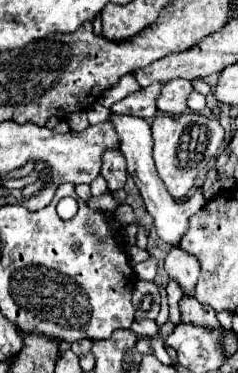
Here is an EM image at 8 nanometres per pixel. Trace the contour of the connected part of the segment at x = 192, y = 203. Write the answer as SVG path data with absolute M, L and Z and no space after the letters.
M111 114L109 116L109 122L113 124L117 136L119 136L119 148L121 152L125 154L127 158L127 172L133 176L141 196L143 196L143 202L147 206L147 212L153 216L155 220L155 228L157 228L157 234L161 240L165 240L167 244L171 246L177 246L183 232L187 230L187 218L193 216L199 208L203 208L205 204L205 198L203 198L203 190L195 190L195 194L187 200L187 202L177 202L173 200L171 194L167 194L167 188L165 184L161 182L157 170L155 170L155 164L153 164L153 136L151 136L151 126L147 124L147 120L139 118L139 116L123 116L123 114Z

